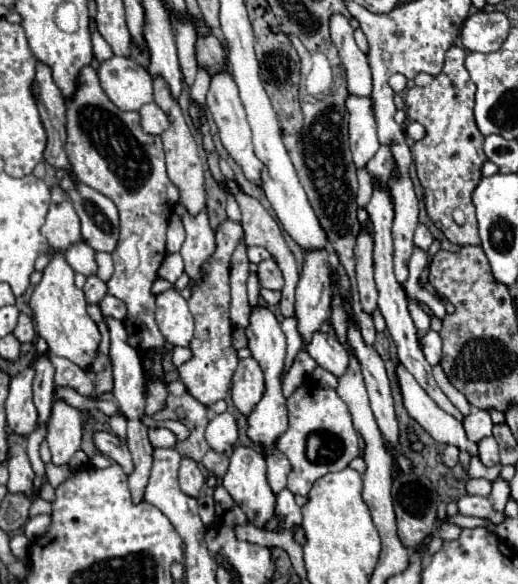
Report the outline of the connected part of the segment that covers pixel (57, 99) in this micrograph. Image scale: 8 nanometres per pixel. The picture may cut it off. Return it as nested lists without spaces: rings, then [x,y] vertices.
[[[37,62],[33,96],[37,100],[39,116],[47,132],[47,148],[43,158],[53,168],[63,168],[69,172],[69,162],[65,154],[65,104],[61,90],[53,82],[51,68],[43,62]]]

